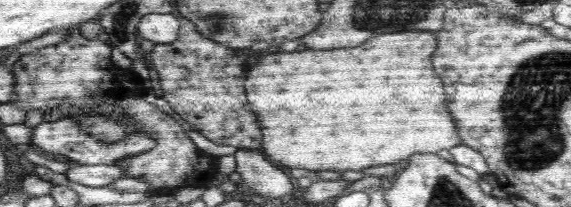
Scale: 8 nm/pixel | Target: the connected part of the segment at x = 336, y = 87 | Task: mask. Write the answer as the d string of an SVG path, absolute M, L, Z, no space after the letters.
M409 30L395 32L395 34L383 34L373 40L367 40L365 44L357 48L335 48L335 50L303 50L303 52L285 52L285 54L267 54L259 60L257 66L253 66L247 72L247 80L244 84L244 92L251 107L255 112L261 132L263 132L263 144L261 151L270 161L277 160L277 163L289 169L306 169L308 171L361 171L369 166L381 166L381 164L393 164L400 162L403 158L409 159L413 152L439 153L442 150L450 151L451 148L460 145L462 140L458 135L455 123L447 106L445 106L445 92L443 84L433 72L431 54L435 52L437 39L431 31Z

